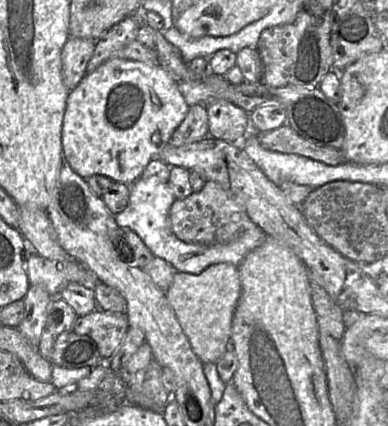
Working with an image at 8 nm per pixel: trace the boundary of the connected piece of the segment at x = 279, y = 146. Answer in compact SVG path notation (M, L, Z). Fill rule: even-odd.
M288 123L272 131L260 132L256 138L264 149L272 152L296 154L331 166L344 162L341 151L305 140Z

